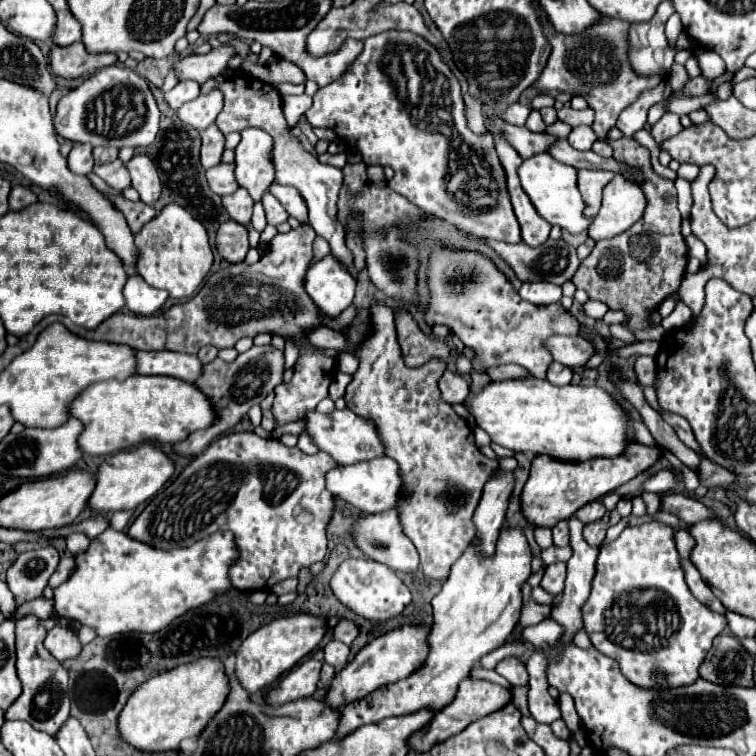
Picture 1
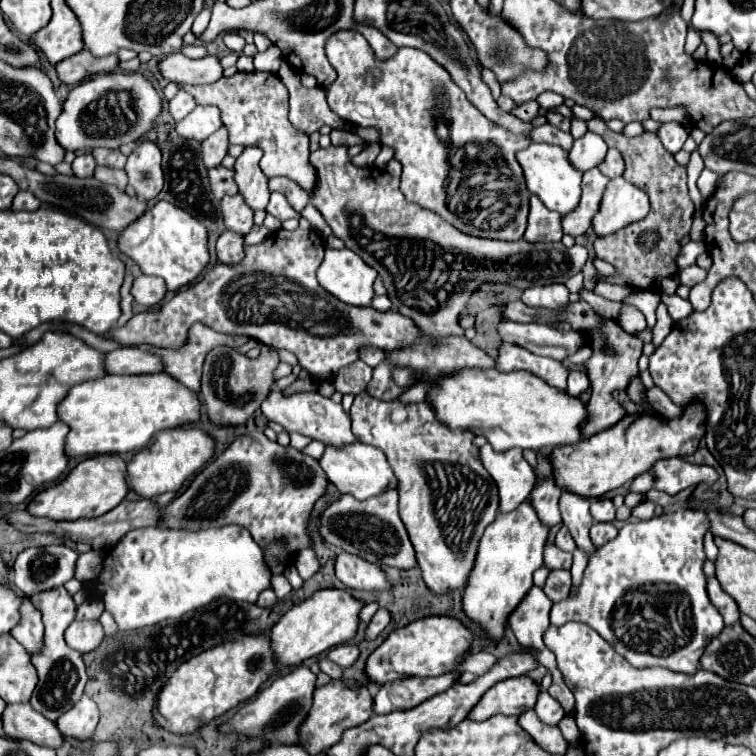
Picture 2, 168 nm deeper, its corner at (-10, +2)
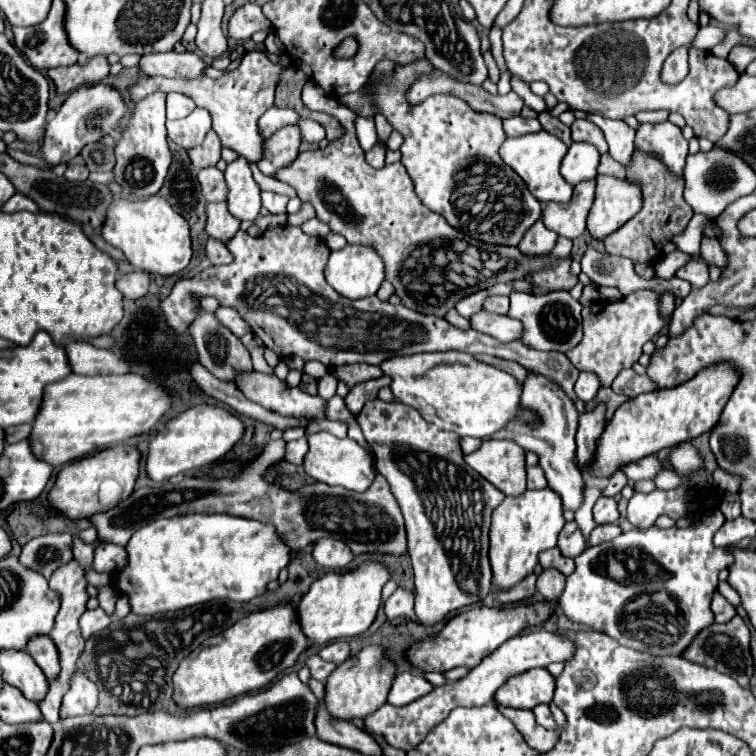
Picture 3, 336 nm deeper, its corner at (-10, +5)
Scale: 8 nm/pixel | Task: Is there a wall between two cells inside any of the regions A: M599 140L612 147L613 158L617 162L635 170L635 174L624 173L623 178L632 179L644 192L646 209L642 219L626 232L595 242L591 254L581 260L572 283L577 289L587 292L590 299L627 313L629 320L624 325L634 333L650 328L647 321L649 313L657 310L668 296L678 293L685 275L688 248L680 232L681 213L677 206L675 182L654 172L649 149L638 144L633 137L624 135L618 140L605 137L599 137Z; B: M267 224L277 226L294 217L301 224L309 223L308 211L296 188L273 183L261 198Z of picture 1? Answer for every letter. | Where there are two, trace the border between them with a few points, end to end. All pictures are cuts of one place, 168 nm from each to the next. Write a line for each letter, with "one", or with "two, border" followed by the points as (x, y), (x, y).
A: one
B: two, border (267, 192), (269, 191), (276, 198), (289, 215)

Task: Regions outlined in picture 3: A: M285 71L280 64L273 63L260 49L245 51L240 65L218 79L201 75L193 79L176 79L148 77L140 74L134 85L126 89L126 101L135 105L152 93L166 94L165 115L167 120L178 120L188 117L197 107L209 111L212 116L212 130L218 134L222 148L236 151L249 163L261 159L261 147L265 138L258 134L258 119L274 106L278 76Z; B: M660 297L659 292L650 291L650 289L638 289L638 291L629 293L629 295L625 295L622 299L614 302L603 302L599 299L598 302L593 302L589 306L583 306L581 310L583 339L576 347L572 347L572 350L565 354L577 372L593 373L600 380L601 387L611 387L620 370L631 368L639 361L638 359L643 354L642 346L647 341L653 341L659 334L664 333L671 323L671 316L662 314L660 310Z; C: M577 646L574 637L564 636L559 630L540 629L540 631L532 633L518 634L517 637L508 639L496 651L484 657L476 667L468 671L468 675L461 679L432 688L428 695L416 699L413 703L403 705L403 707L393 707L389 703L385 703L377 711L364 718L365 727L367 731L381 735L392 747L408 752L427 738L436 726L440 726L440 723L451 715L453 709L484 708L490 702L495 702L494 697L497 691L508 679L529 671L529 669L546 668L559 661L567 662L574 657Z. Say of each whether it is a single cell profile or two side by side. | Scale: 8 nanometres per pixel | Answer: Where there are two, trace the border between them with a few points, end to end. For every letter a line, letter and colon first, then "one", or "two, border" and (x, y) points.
A: two, border (166, 94), (172, 91), (181, 92), (186, 94), (197, 105)
B: one
C: one

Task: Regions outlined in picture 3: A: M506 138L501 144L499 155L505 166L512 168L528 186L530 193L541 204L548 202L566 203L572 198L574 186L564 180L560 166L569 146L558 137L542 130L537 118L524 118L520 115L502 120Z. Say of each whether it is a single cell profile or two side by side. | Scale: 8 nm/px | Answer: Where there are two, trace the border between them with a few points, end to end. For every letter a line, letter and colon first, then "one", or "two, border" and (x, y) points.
A: two, border (541, 130), (524, 134), (507, 138)

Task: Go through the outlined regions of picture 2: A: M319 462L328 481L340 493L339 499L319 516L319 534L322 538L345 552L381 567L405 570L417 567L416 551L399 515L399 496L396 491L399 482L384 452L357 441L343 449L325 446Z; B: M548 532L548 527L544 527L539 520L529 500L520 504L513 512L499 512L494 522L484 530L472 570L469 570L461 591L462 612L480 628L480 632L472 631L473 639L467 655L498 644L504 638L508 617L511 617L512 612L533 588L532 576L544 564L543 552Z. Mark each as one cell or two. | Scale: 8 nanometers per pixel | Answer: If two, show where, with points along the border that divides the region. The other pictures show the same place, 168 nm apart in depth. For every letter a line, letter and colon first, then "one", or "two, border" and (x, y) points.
A: two, border (395, 490), (388, 490), (378, 496), (362, 500), (349, 493), (340, 495)
B: one

